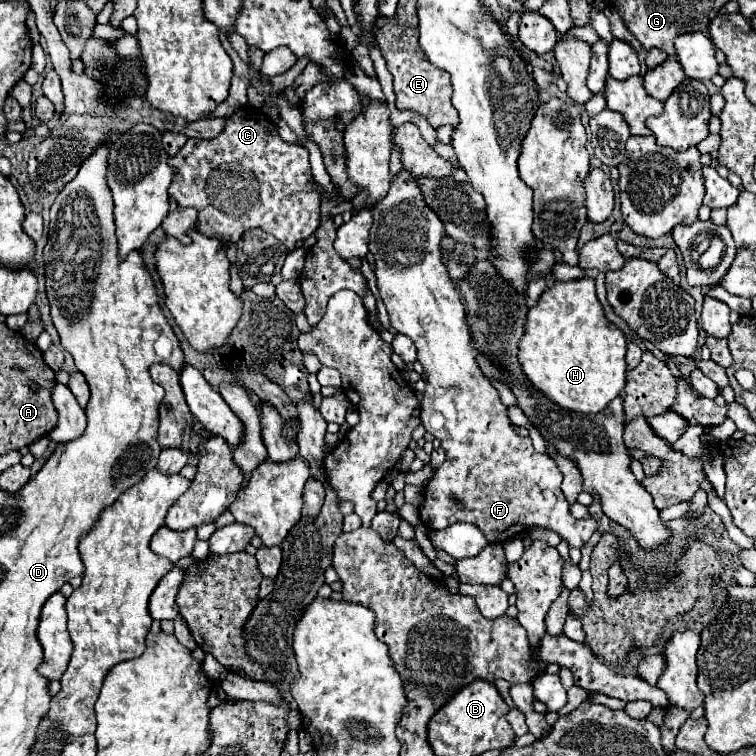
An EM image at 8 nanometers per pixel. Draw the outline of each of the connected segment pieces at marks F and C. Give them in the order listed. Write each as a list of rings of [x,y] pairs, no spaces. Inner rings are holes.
[[[407,170],[397,174],[391,182],[389,194],[377,202],[373,208],[373,226],[369,252],[375,260],[375,276],[379,296],[387,308],[391,326],[413,340],[417,348],[417,360],[423,364],[425,374],[425,394],[421,400],[421,424],[429,430],[447,454],[447,460],[437,468],[435,476],[427,482],[423,492],[423,502],[419,506],[419,516],[425,526],[433,530],[443,530],[445,524],[469,522],[475,524],[489,542],[505,542],[507,538],[517,536],[529,526],[549,528],[557,532],[569,548],[581,548],[597,530],[593,518],[575,520],[569,512],[569,504],[561,492],[563,474],[557,464],[541,452],[535,452],[531,438],[521,438],[515,434],[515,428],[507,416],[507,408],[499,400],[499,394],[489,378],[481,374],[475,362],[475,348],[471,344],[471,332],[465,320],[465,306],[455,284],[445,272],[441,262],[439,242],[445,236],[443,222],[437,220],[437,214],[423,202],[421,190],[415,184],[415,176]],[[453,496],[463,502],[465,508],[459,508],[453,502]]]
[[[257,108],[235,110],[223,132],[211,140],[189,138],[175,156],[169,156],[169,164],[175,168],[169,196],[183,208],[197,208],[197,230],[205,236],[237,242],[245,230],[261,228],[293,252],[321,224],[321,192],[317,198],[307,148],[283,142],[277,126]]]

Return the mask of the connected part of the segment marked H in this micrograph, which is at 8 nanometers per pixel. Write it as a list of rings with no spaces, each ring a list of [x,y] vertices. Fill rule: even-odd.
[[[579,278],[555,282],[539,296],[535,308],[527,312],[517,360],[531,384],[549,400],[573,412],[597,414],[625,388],[625,352],[627,338],[605,320],[595,296],[595,280]]]

